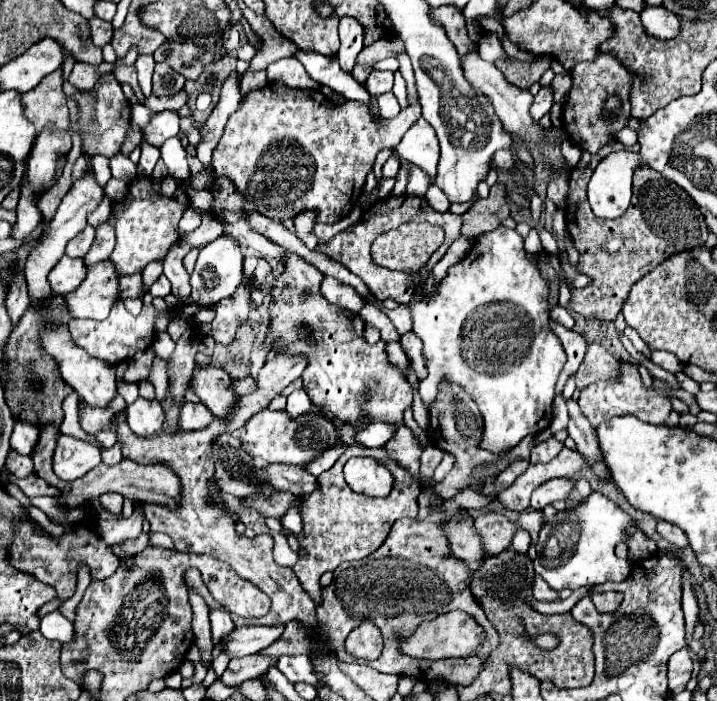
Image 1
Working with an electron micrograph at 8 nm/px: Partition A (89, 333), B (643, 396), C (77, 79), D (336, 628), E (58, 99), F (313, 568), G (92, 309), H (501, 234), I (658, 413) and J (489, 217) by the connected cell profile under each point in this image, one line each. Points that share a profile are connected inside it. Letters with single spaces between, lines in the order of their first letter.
A
B I
C
D
E
F
G
H
J

